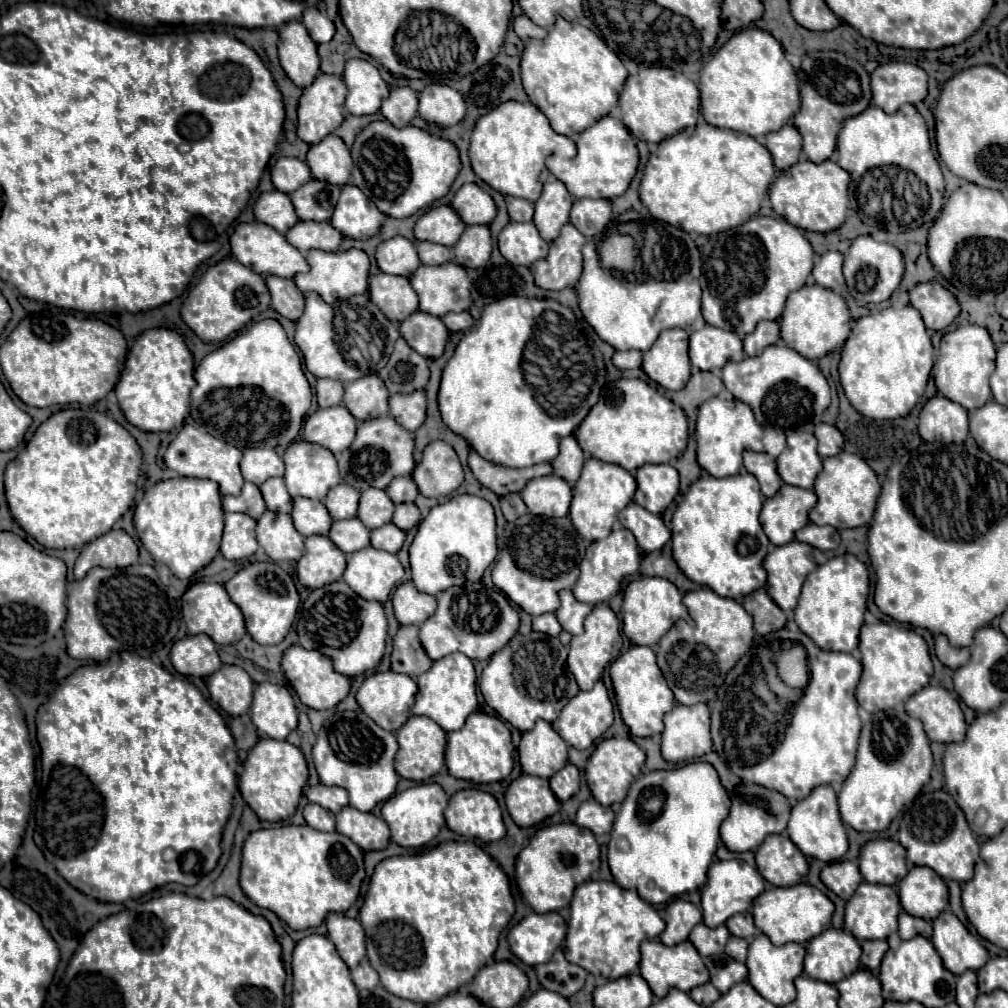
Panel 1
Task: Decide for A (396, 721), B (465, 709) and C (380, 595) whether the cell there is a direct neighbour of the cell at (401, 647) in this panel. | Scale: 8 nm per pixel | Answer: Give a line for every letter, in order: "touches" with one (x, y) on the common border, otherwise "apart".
A: touches (403, 674)
B: touches (424, 671)
C: apart

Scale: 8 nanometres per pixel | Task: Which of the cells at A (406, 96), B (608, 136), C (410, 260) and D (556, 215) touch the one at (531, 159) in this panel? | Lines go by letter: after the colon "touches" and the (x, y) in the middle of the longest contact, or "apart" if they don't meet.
A: apart
B: touches (560, 156)
C: apart
D: touches (541, 190)

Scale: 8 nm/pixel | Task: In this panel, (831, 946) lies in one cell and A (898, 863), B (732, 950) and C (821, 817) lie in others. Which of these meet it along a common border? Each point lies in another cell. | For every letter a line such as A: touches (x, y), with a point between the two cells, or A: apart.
A: apart
B: apart
C: apart

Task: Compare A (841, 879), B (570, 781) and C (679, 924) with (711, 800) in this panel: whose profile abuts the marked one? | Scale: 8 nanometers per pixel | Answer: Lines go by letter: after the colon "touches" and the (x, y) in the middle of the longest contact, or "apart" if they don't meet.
A: apart
B: apart
C: touches (672, 899)

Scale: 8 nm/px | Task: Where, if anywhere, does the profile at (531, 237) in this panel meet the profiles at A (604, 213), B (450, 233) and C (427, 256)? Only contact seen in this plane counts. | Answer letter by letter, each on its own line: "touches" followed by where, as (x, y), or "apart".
A: apart
B: apart
C: apart

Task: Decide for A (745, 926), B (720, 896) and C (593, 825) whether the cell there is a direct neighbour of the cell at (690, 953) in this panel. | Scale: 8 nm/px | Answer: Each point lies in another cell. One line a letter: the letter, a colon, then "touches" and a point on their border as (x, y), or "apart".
A: apart
B: apart
C: apart

